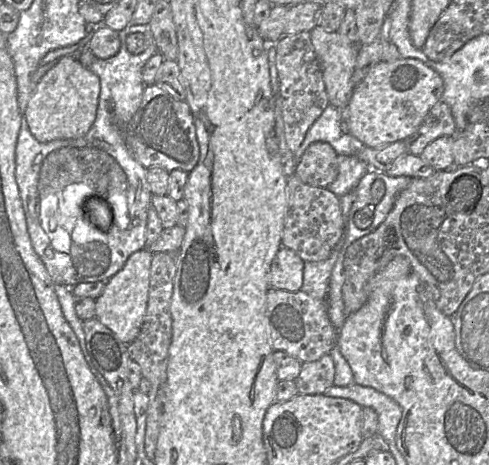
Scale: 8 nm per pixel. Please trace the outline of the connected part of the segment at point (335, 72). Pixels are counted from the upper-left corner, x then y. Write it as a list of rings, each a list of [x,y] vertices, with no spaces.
[[[316,26],[310,31],[310,37],[322,70],[329,105],[336,106],[339,109],[345,108],[355,88],[352,75],[360,46],[352,42],[347,36],[337,31],[328,32],[320,26]]]

